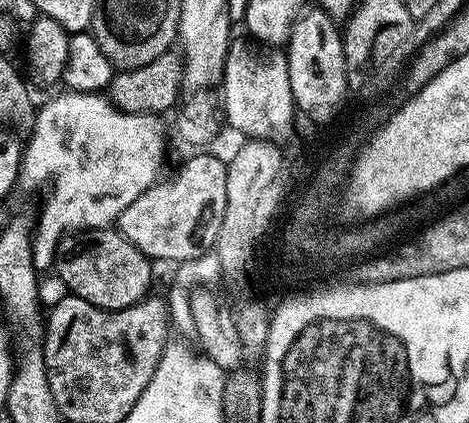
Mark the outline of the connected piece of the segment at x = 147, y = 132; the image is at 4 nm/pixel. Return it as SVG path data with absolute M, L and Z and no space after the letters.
M67 89L61 90L61 92L61 95L56 95L53 97L53 99L46 100L45 103L41 105L41 107L39 104L38 110L35 112L34 118L30 124L30 132L32 131L32 136L29 137L28 143L26 139L26 142L22 147L22 154L20 156L20 174L18 176L19 182L21 184L24 182L28 187L40 187L43 185L43 183L48 183L52 179L52 200L49 201L48 207L58 215L68 215L68 223L70 226L72 226L72 229L107 227L109 224L115 221L116 218L118 218L118 216L122 213L122 209L126 209L126 205L130 205L130 201L138 201L140 194L148 187L151 187L153 183L157 182L158 174L156 175L156 169L160 165L160 158L162 158L164 155L164 127L162 124L160 124L161 116L156 113L133 113L131 111L121 111L119 107L115 107L115 105L113 105L111 98L105 97L100 93L93 93L91 91L69 91Z

